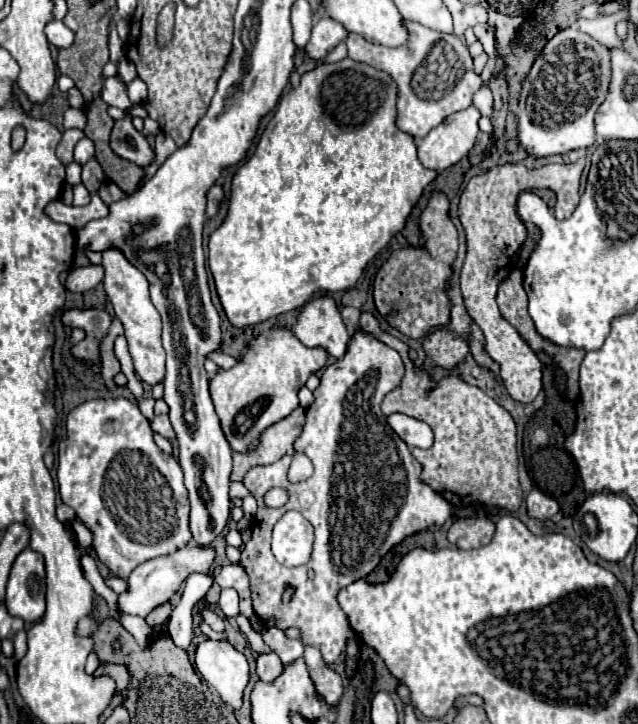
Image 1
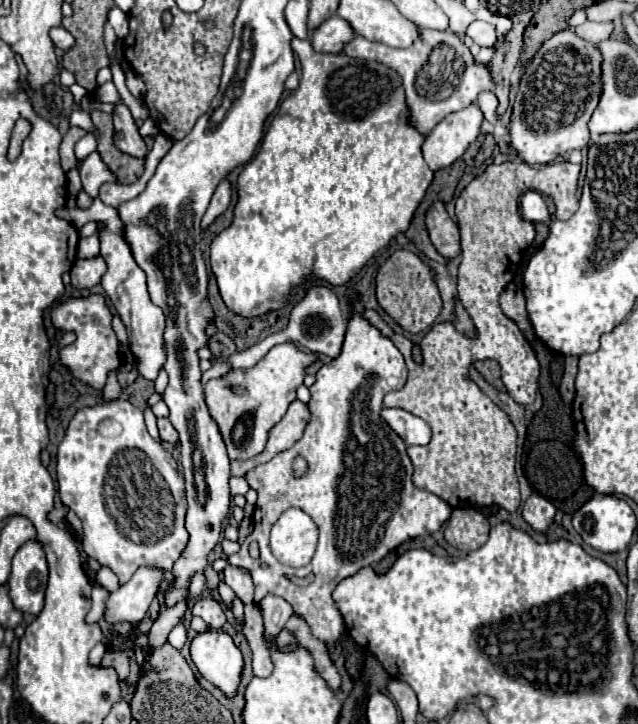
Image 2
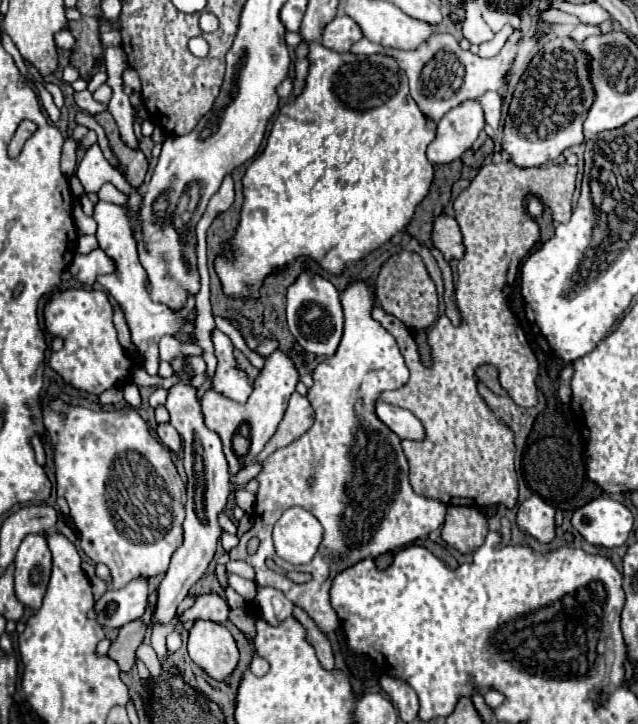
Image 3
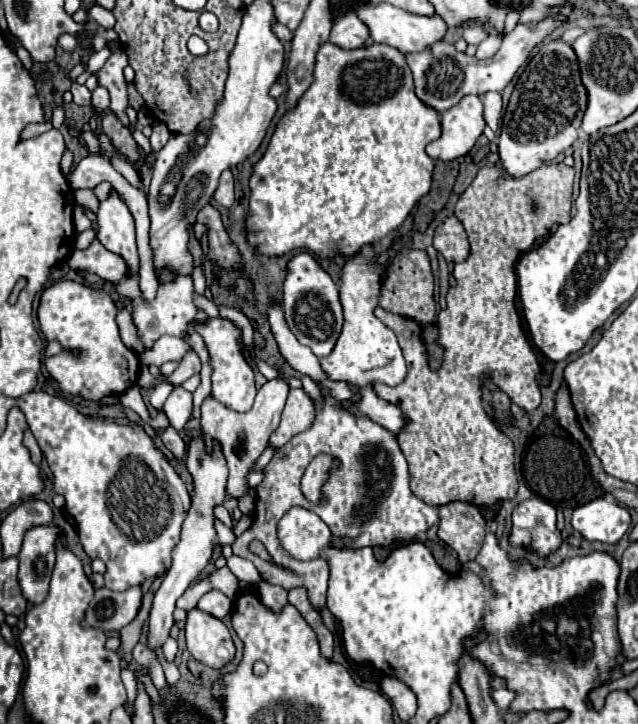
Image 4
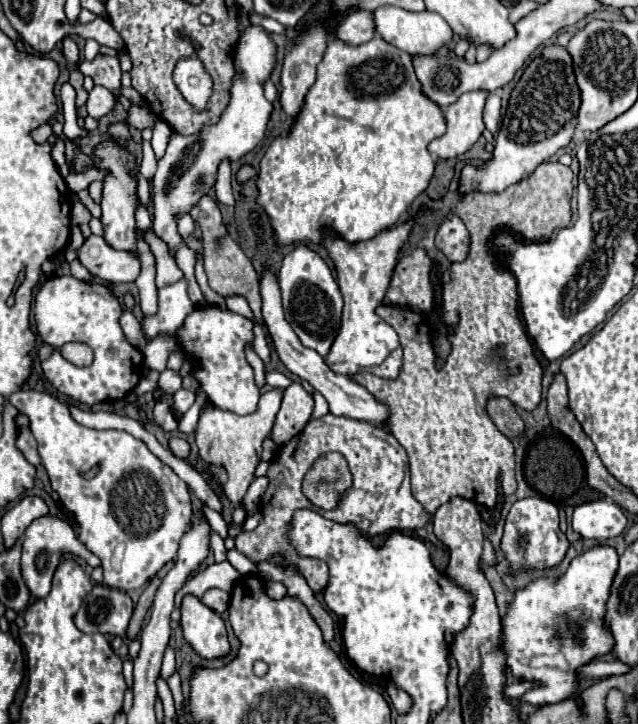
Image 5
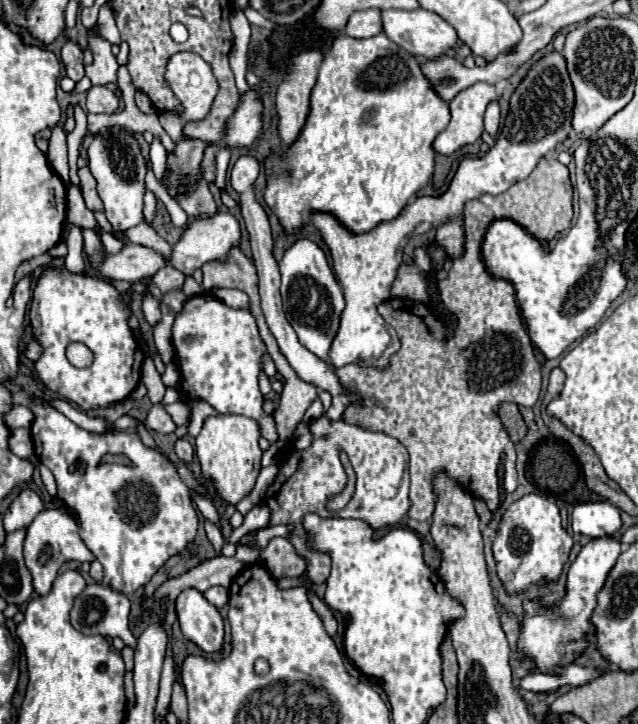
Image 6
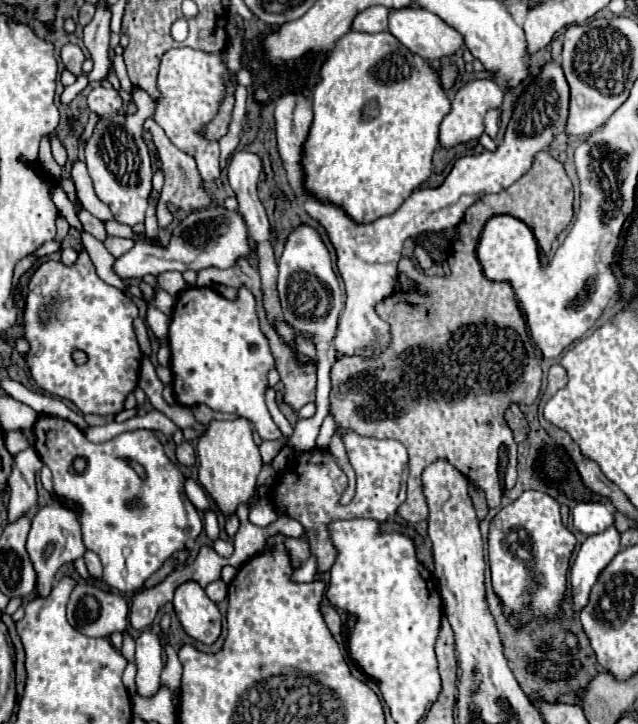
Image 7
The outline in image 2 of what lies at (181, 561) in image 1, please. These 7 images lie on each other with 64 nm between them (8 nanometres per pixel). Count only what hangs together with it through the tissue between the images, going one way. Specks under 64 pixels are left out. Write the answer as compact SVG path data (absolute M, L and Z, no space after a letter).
M138 568L130 582L120 586L116 592L110 592L104 608L104 620L108 624L142 620L156 592L164 586L162 576L164 572L160 570Z

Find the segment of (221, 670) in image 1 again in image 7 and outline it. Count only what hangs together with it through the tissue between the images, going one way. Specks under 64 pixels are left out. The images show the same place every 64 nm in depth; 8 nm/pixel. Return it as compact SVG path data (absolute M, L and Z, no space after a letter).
M194 580L180 584L180 588L176 588L174 592L172 604L182 628L192 638L204 644L216 642L222 632L222 616L216 602L206 596L200 584L196 584Z

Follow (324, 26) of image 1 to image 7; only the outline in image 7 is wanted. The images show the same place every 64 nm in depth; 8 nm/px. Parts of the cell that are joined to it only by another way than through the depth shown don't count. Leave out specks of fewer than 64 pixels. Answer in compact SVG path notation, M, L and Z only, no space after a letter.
M372 6L364 12L360 12L352 24L352 30L362 30L362 32L384 32L388 28L388 16L394 12L392 8L384 6Z

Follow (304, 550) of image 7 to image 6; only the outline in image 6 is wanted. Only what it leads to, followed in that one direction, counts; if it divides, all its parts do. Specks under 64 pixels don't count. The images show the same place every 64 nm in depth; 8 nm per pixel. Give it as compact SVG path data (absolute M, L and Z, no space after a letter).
M272 538L258 558L276 578L300 576L306 570L306 558L296 552L288 538Z

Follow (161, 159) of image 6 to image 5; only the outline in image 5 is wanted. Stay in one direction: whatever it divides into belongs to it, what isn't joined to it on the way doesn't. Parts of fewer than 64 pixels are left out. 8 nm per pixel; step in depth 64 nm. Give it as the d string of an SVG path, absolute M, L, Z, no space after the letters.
M158 120L156 126L154 126L154 136L152 136L152 148L154 148L156 160L160 160L160 156L164 156L164 150L166 150L168 140L170 140L168 124L164 120Z

